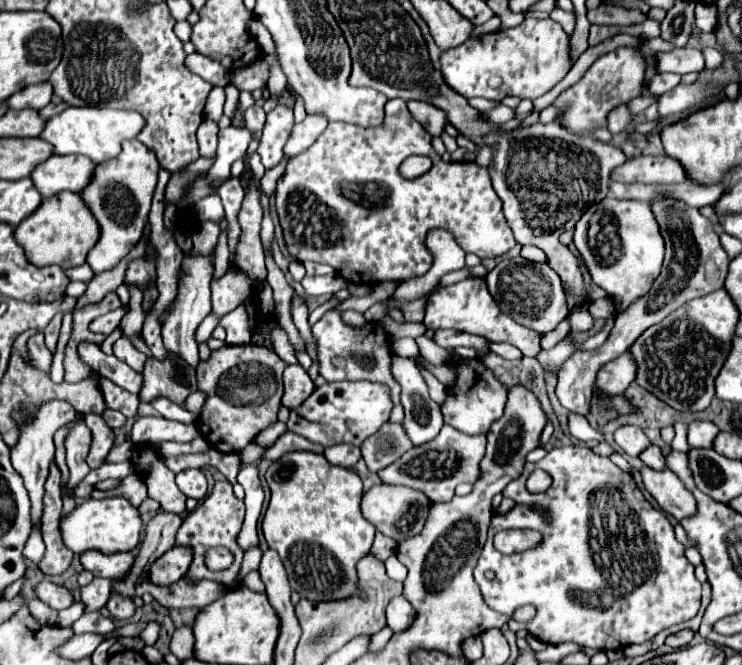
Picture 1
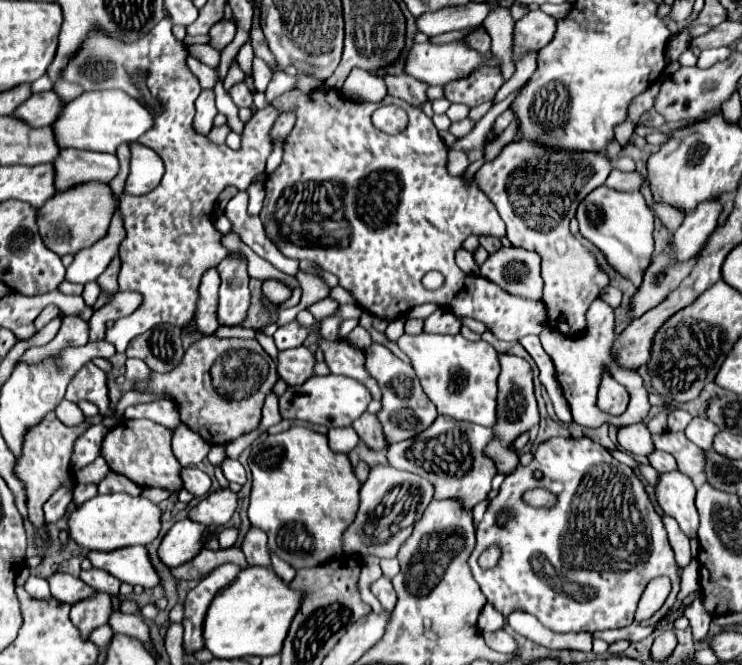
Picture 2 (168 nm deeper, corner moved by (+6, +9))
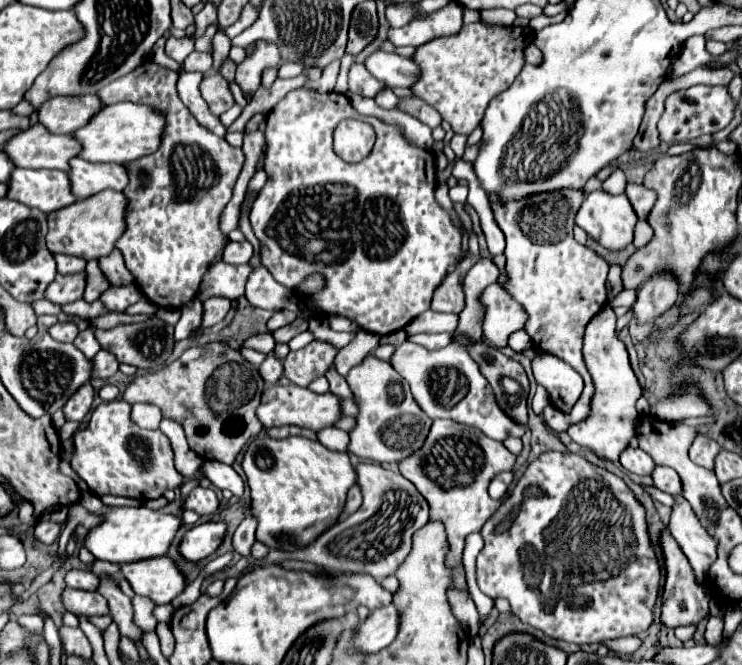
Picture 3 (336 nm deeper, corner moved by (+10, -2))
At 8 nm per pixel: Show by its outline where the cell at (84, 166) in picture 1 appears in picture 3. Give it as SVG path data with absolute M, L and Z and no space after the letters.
M82 158L70 164L70 182L76 198L94 196L106 188L124 190L128 184L128 172L122 164L92 164Z

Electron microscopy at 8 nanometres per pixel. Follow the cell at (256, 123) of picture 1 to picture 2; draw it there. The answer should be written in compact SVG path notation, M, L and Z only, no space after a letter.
M238 83L236 87L232 87L230 97L232 97L232 101L238 107L248 107L248 109L254 107L254 103L252 103L252 91L246 87L246 83Z

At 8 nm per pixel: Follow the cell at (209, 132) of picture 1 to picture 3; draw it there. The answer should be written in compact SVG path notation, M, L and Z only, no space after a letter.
M182 72L178 78L178 94L180 100L188 106L188 110L194 114L194 118L204 124L210 132L216 132L218 136L226 136L226 128L222 126L220 118L214 116L208 110L208 104L204 104L204 98L200 96L200 80L202 72Z

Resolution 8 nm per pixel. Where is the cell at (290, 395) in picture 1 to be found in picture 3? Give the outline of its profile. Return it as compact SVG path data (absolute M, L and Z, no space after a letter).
M314 340L298 352L290 352L284 360L284 376L296 386L308 386L334 366L338 348L330 342Z

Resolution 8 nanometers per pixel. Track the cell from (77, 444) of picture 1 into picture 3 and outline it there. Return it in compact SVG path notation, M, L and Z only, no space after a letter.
M40 520L34 528L34 536L36 540L40 540L42 544L52 544L58 540L60 534L60 524L56 522L48 522L48 520Z

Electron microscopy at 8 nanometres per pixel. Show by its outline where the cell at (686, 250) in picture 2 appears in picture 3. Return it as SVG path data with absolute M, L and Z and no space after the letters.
M660 272L660 276L652 276L652 280L646 280L640 286L636 302L632 306L636 322L646 324L658 320L676 304L676 298L678 284L674 282L674 276L670 272Z

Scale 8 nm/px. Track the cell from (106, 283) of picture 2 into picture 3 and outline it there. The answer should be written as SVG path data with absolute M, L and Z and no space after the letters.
M114 250L110 256L100 258L98 262L112 286L126 286L126 284L130 284L130 280L134 280L134 276L130 274L130 270L124 264L122 252L118 252L118 250Z

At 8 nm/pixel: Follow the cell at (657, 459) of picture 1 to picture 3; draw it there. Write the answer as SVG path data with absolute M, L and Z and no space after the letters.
M656 466L654 472L652 472L652 478L654 478L654 486L662 492L668 492L672 496L678 496L682 494L682 480L680 476L672 470L672 468L666 468L666 466Z

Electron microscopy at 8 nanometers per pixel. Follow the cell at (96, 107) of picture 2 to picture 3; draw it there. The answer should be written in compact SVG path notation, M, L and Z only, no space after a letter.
M118 102L102 108L102 112L98 112L84 128L80 128L80 132L74 132L74 136L82 144L80 158L128 158L128 162L132 162L160 148L164 126L164 114L156 112L152 106Z

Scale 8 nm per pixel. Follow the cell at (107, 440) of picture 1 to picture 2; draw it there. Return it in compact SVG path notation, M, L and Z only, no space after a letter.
M48 413L48 417L44 417L44 421L40 425L36 425L36 429L32 429L32 433L28 433L28 437L24 439L24 453L16 461L16 475L26 483L28 517L34 523L34 529L36 529L34 545L38 549L46 549L52 543L50 535L48 535L48 529L46 529L42 505L56 491L56 487L60 487L66 479L72 477L70 457L72 457L72 451L74 451L74 443L88 427L90 427L88 421L82 421L76 427L68 427L54 413Z

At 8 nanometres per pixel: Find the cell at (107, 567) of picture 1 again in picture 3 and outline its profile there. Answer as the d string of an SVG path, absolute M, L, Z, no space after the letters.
M168 556L124 564L122 574L136 594L146 596L156 604L170 604L186 588L186 576Z

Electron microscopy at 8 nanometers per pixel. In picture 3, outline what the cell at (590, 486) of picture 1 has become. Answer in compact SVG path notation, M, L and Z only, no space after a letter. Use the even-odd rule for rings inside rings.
M546 452L546 454L540 454L534 462L528 464L526 472L522 474L522 478L518 480L516 488L512 490L510 498L502 502L500 510L496 512L496 516L482 528L482 536L484 536L484 548L482 552L478 554L478 564L476 564L476 574L478 574L478 586L480 590L490 596L492 600L494 598L506 598L510 602L510 608L512 612L528 626L532 626L534 630L540 630L544 632L546 636L552 636L556 640L566 640L566 642L574 642L574 644L592 644L592 642L602 642L602 640L610 640L610 638L620 638L620 636L636 636L640 632L646 632L648 626L652 624L652 610L654 610L654 604L656 604L656 598L658 598L658 588L660 588L660 564L658 564L658 558L654 554L654 548L650 544L650 536L648 536L648 530L646 530L646 520L644 520L644 508L642 504L636 502L634 494L630 492L630 488L624 484L622 478L614 476L612 472L604 470L604 468L598 468L594 464L590 464L588 460L576 456L576 454L570 454L570 452ZM528 486L538 486L544 496L540 498L534 498L534 500L526 500L524 498L524 492ZM518 508L518 514L512 522L512 526L508 530L504 530L504 544L502 544L502 534L496 534L496 526L510 514Z

